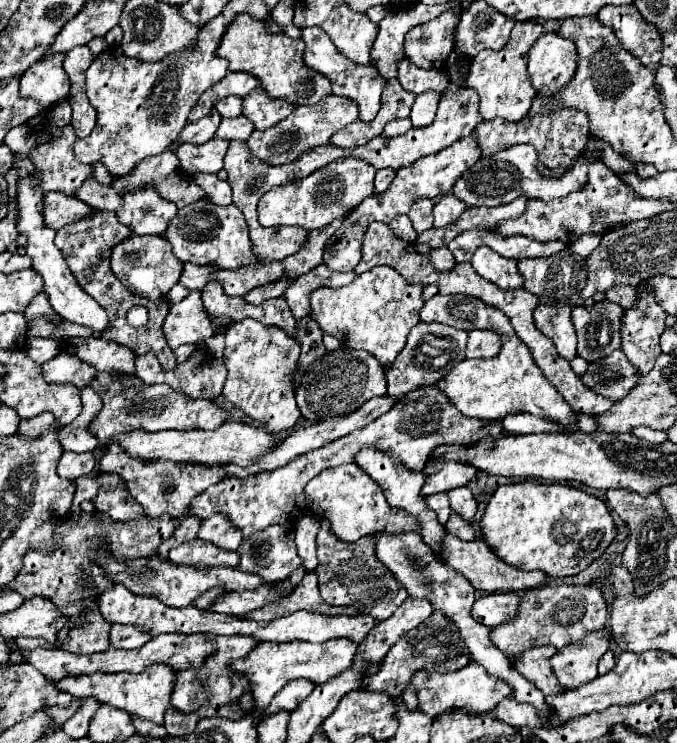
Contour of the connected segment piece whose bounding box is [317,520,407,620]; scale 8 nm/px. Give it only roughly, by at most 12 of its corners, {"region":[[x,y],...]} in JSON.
{"region":[[321,520],[319,590],[331,606],[389,618],[407,592],[375,540],[343,542]]}

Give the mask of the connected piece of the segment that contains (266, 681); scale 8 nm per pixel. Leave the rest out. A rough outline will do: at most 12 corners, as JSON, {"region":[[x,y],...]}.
{"region":[[353,640],[259,642],[231,670],[253,716],[291,680],[323,684],[347,670]]}

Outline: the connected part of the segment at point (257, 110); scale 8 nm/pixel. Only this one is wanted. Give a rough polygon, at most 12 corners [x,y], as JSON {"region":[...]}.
{"region":[[255,88],[243,98],[243,116],[257,130],[287,118],[297,106]]}

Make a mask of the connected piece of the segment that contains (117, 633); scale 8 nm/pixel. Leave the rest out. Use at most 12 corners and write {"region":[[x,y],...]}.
{"region":[[113,624],[113,648],[135,650],[149,636],[131,624]]}

